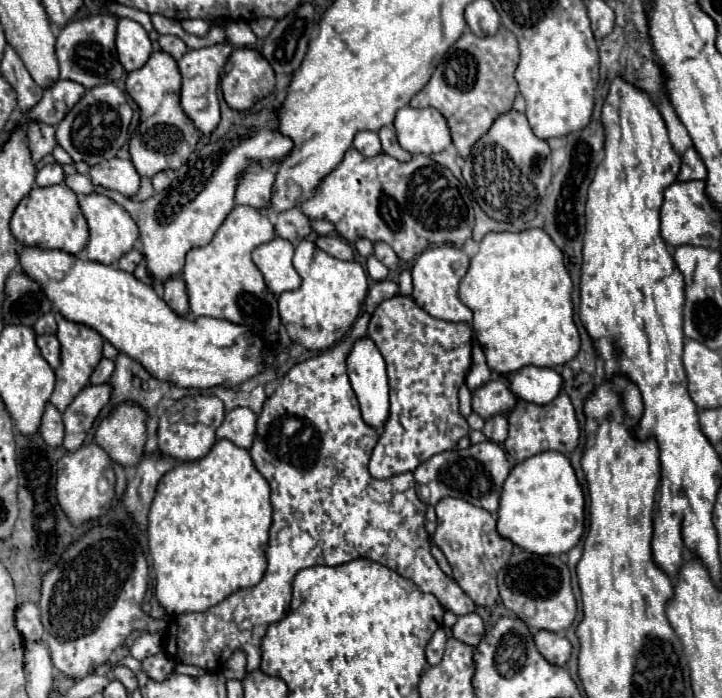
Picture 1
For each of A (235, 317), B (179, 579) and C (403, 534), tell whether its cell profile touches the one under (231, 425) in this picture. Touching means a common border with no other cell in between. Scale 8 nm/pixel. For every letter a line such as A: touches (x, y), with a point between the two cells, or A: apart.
A: apart
B: touches (233, 443)
C: touches (255, 431)

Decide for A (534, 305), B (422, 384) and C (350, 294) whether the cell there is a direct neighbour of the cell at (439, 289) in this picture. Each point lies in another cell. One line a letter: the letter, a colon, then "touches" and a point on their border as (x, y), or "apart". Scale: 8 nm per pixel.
A: touches (458, 289)
B: touches (435, 316)
C: apart

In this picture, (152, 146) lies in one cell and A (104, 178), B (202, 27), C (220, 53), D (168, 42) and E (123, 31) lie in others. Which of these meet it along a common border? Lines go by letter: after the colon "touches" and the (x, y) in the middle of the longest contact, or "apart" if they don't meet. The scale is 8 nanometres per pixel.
A: touches (135, 168)
B: apart
C: touches (180, 103)
D: touches (168, 54)
E: touches (143, 64)

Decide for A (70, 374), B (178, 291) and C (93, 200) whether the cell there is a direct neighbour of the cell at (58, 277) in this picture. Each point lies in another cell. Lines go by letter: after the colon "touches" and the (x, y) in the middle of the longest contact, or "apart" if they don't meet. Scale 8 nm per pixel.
A: touches (84, 326)
B: touches (173, 310)
C: touches (97, 261)

